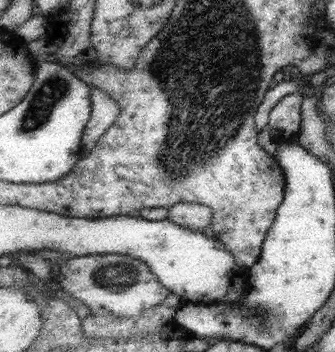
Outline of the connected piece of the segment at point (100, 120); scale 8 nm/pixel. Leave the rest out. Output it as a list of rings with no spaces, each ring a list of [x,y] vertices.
[[[90,85],[90,87],[92,89],[93,113],[83,136],[84,157],[93,153],[93,149],[97,147],[101,136],[105,135],[105,132],[120,118],[121,114],[120,105],[107,91],[101,91],[101,88],[93,87],[93,85]]]

